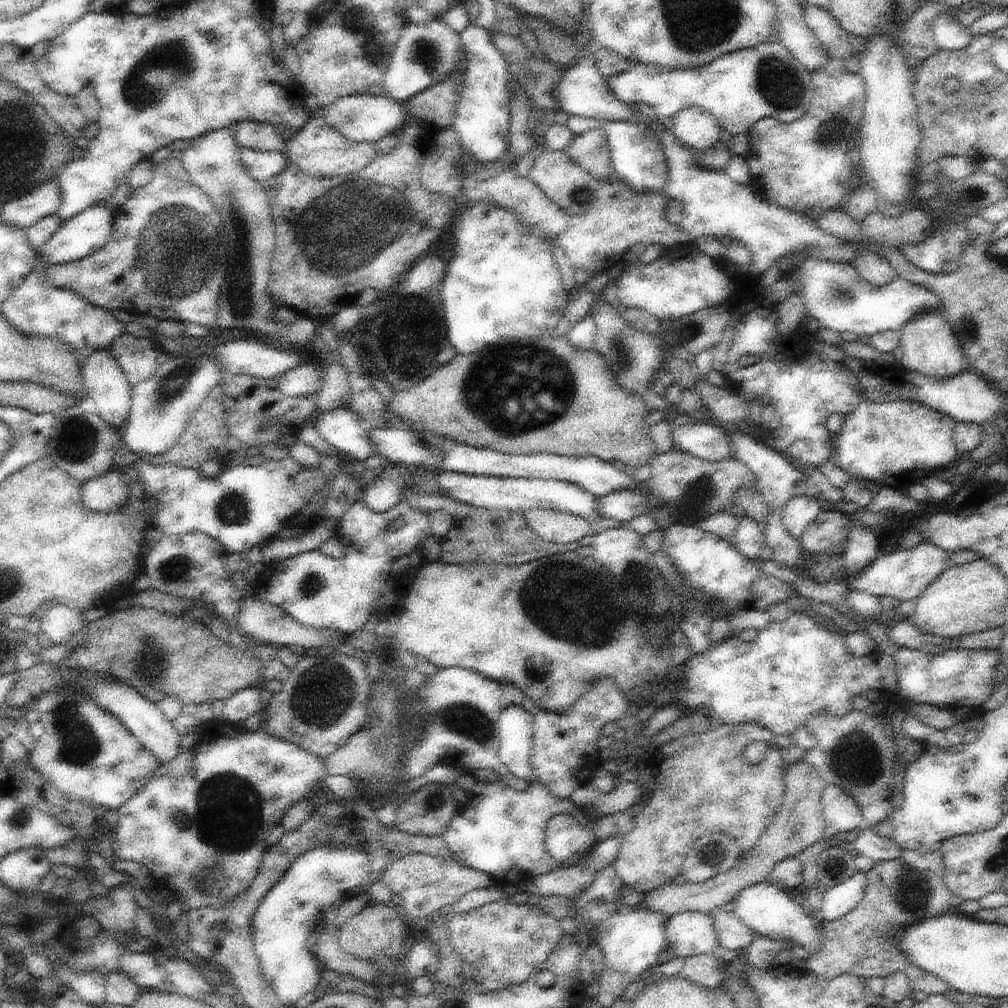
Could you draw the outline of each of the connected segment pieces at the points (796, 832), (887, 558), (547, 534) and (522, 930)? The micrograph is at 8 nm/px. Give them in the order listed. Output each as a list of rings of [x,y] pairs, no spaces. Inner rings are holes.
[[[802,759],[786,766],[784,784],[786,784],[786,792],[782,798],[782,806],[774,814],[774,820],[770,822],[758,843],[747,856],[742,857],[739,864],[702,884],[684,882],[679,886],[676,882],[670,882],[646,893],[646,898],[639,903],[639,906],[646,906],[648,910],[654,910],[654,912],[662,912],[666,917],[674,917],[687,911],[709,914],[720,906],[728,907],[740,890],[752,884],[767,881],[772,870],[782,860],[798,857],[806,848],[826,838],[828,829],[822,810],[822,794],[829,785],[824,778],[821,778],[818,772],[805,759]]]
[[[926,539],[910,550],[899,549],[886,555],[880,555],[870,564],[869,568],[862,570],[860,574],[847,576],[847,586],[849,590],[856,590],[856,592],[862,591],[878,597],[896,598],[900,603],[918,600],[926,588],[950,566],[949,558],[950,553]]]
[[[553,509],[523,512],[526,524],[546,542],[580,542],[592,529],[592,523],[580,516]]]
[[[502,898],[486,906],[482,906],[464,914],[454,914],[447,919],[449,936],[455,950],[462,956],[465,962],[470,962],[476,968],[480,988],[487,991],[503,990],[510,986],[518,986],[525,982],[533,974],[536,966],[541,966],[550,954],[556,950],[565,934],[554,916],[544,914],[538,906],[516,906]]]

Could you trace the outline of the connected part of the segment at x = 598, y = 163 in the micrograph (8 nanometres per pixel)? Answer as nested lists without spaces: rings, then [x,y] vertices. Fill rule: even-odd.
[[[602,128],[576,135],[566,152],[596,180],[608,178],[613,172],[607,135]]]

